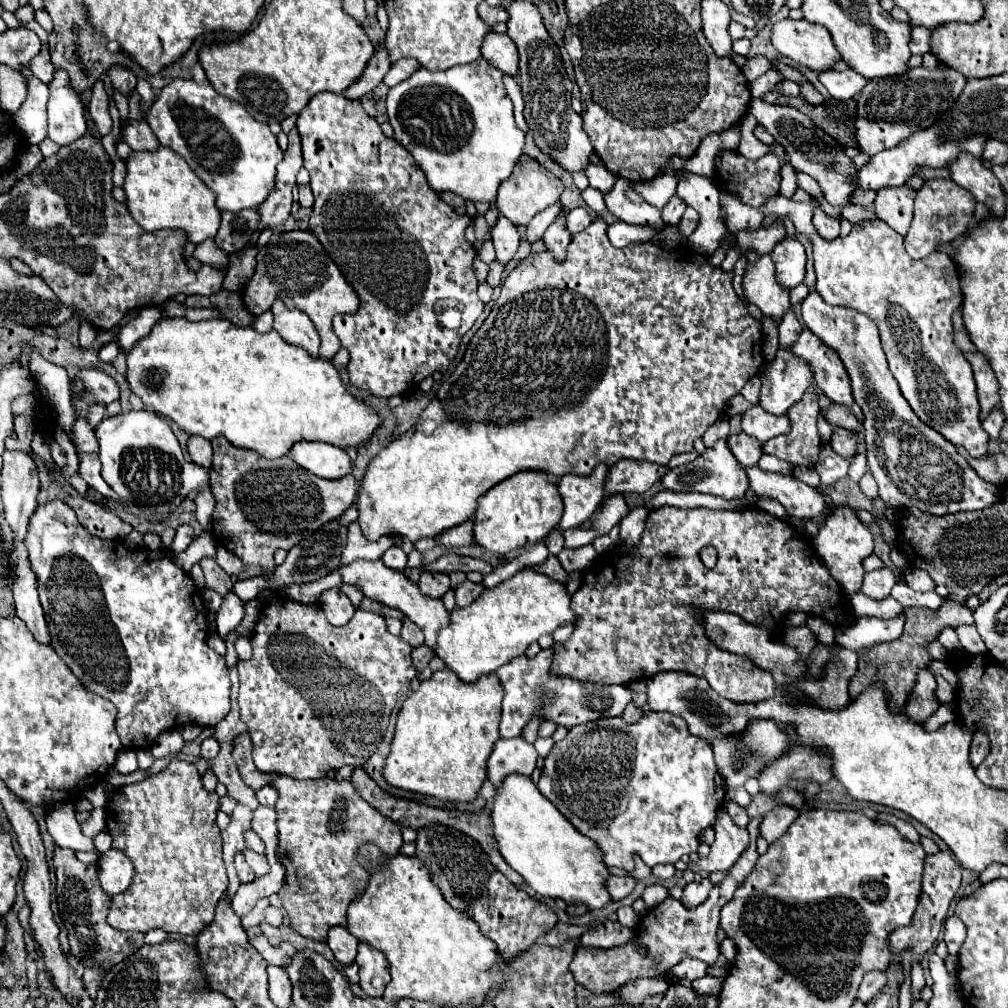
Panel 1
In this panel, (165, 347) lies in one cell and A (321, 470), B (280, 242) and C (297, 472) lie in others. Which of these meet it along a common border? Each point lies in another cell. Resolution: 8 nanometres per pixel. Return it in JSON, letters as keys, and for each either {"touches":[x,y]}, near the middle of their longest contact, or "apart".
{"A":{"touches":[315,440]},"B":{"touches":[325,358]},"C":{"touches":[247,448]}}

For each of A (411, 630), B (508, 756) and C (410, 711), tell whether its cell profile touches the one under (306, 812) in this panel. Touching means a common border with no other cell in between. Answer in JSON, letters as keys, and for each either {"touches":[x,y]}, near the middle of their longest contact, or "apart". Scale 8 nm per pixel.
{"A":"apart","B":"apart","C":"apart"}

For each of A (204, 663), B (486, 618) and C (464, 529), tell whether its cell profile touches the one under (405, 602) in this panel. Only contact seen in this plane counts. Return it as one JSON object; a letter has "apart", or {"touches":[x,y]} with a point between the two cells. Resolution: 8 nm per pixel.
{"A":"apart","B":{"touches":[441,629]},"C":"apart"}

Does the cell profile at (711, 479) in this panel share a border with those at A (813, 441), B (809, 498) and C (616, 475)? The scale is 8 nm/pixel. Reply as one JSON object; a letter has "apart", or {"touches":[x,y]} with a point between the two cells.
{"A":"apart","B":{"touches":[747,480]},"C":{"touches":[663,474]}}

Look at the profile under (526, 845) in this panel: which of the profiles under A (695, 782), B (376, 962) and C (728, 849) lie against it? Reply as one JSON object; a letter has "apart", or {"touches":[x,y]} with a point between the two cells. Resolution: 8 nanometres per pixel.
{"A":{"touches":[572,823]},"B":"apart","C":"apart"}

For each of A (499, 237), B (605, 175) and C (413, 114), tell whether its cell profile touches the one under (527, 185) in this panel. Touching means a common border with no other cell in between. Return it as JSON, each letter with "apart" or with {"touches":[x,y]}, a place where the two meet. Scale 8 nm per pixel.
{"A":{"touches":[508,219]},"B":"apart","C":{"touches":[506,179]}}

